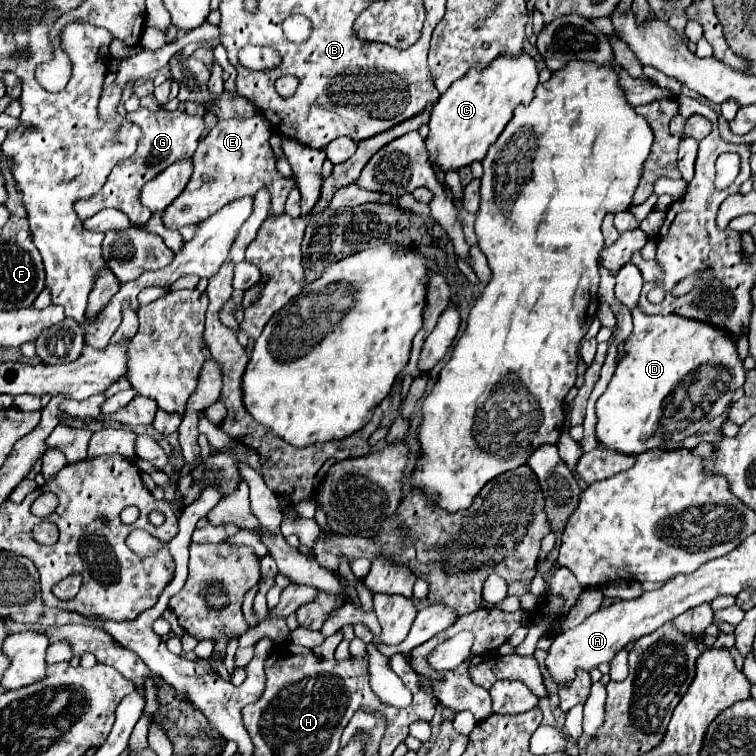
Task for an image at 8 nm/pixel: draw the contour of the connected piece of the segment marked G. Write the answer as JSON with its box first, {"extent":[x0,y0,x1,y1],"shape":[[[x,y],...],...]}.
{"extent":[74,108,204,224],"shape":[[[138,108],[136,112],[128,112],[128,120],[142,128],[142,138],[138,140],[138,148],[130,158],[118,162],[112,168],[106,184],[102,186],[102,190],[98,194],[90,196],[88,200],[78,200],[74,204],[76,214],[82,220],[94,216],[96,212],[100,212],[100,208],[102,210],[104,208],[116,208],[116,210],[122,210],[132,224],[144,224],[152,212],[140,204],[142,186],[146,182],[150,182],[154,176],[158,176],[158,172],[168,168],[170,164],[174,164],[176,160],[192,156],[198,148],[198,140],[200,140],[202,128],[204,128],[202,116],[192,116],[192,114],[182,112],[182,110],[150,112],[148,108]]]}

